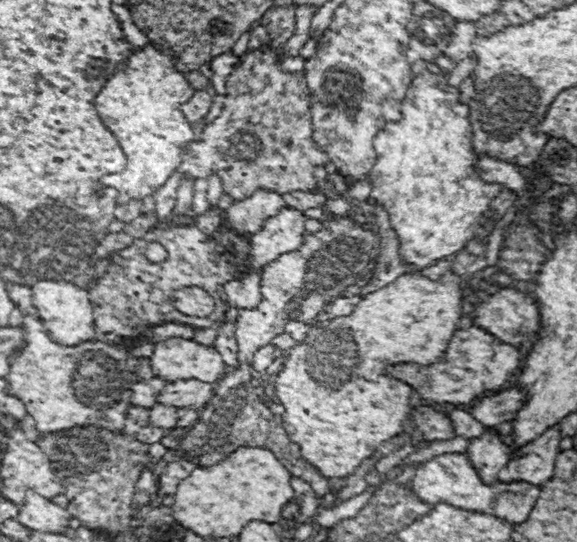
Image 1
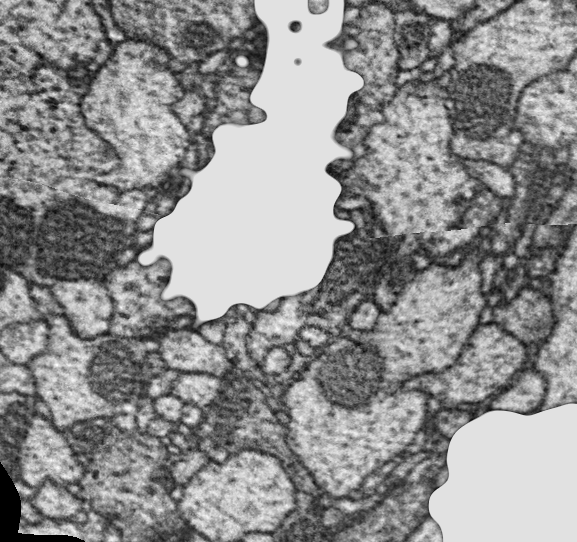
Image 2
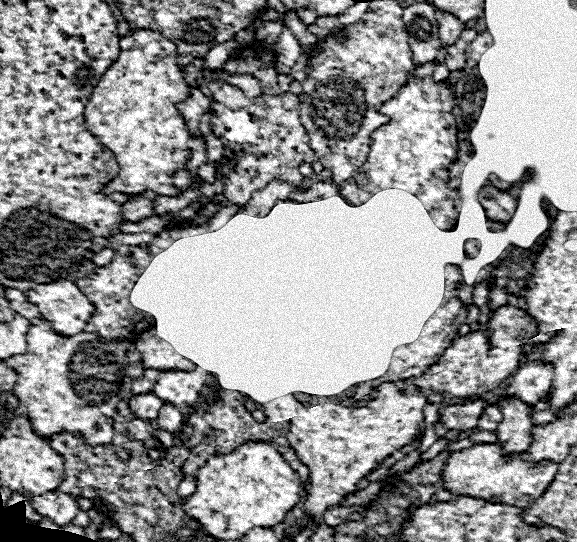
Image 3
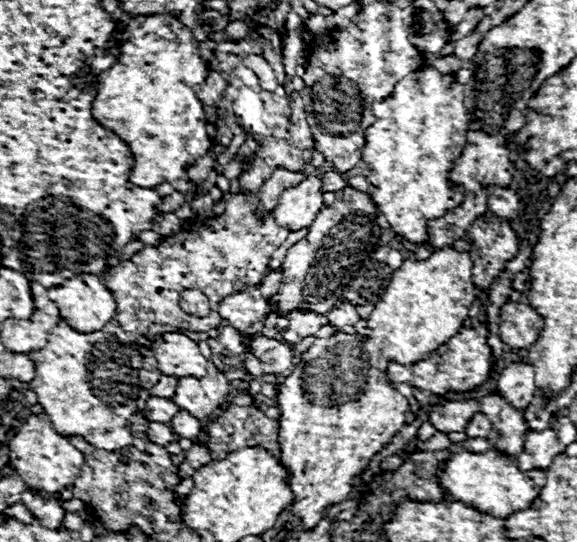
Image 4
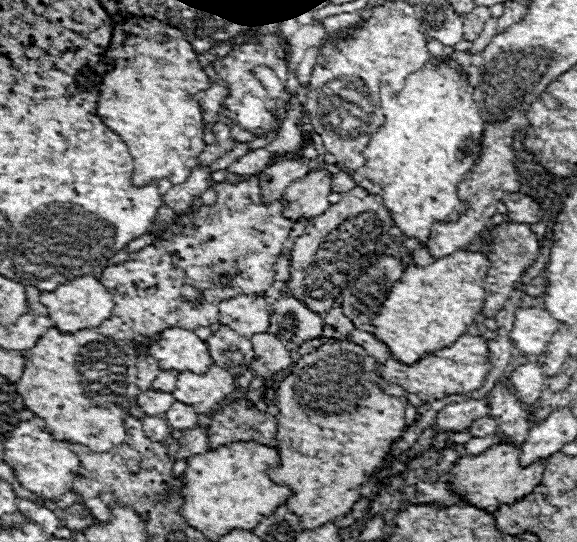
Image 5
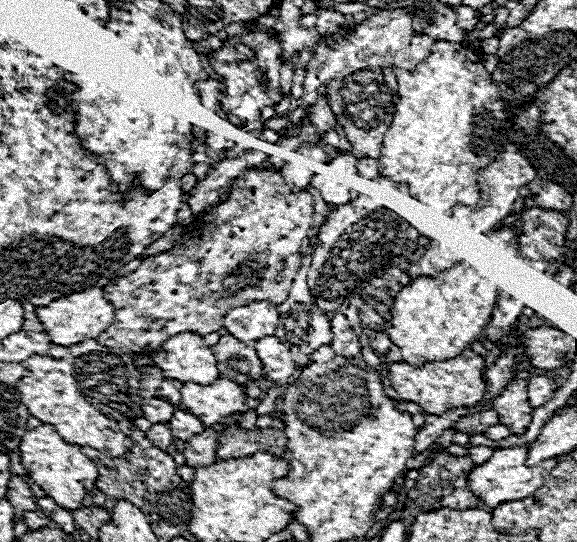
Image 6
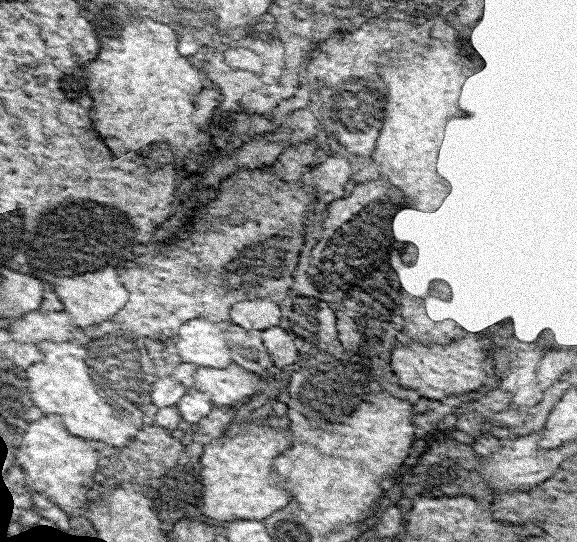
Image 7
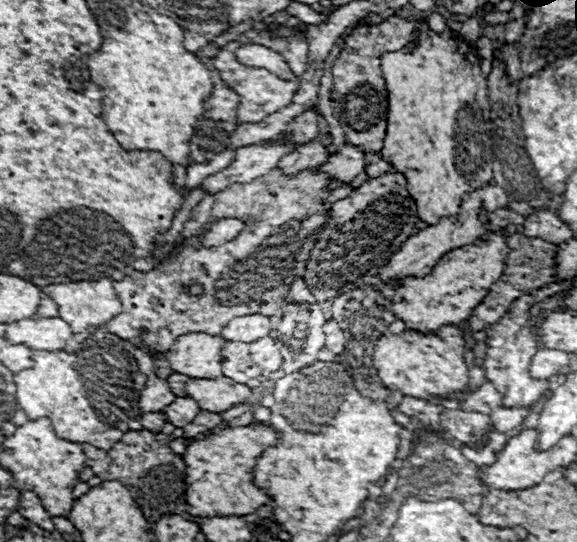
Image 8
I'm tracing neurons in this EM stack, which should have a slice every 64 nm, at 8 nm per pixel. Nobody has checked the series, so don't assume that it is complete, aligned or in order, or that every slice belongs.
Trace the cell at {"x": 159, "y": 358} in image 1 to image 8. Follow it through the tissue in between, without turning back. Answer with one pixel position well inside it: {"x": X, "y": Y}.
{"x": 195, "y": 356}

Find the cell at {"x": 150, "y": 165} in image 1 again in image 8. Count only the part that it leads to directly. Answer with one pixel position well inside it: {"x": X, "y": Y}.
{"x": 152, "y": 86}

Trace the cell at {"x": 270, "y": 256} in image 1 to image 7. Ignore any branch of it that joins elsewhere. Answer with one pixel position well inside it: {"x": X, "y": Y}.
{"x": 330, "y": 178}

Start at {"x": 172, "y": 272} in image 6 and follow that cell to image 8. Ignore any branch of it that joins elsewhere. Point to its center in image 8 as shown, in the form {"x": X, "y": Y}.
{"x": 283, "y": 213}

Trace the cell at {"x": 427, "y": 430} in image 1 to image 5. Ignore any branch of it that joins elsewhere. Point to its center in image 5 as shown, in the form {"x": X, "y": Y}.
{"x": 457, "y": 417}

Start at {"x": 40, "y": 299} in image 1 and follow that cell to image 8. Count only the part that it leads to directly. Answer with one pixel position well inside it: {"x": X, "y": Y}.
{"x": 86, "y": 305}

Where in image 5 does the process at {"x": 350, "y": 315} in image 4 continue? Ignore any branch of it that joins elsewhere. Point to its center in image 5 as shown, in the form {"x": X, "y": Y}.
{"x": 336, "y": 326}

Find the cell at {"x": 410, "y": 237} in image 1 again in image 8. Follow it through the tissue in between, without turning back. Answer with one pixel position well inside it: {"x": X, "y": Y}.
{"x": 439, "y": 134}

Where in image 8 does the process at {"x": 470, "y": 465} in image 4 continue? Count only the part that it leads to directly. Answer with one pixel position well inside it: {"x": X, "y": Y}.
{"x": 518, "y": 466}

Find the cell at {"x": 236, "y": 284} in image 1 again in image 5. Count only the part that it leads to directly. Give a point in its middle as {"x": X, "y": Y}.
{"x": 249, "y": 314}

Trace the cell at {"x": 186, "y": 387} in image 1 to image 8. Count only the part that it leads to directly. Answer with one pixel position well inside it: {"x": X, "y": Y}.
{"x": 220, "y": 395}

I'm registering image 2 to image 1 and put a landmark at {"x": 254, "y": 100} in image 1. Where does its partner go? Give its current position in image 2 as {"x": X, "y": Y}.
{"x": 244, "y": 106}

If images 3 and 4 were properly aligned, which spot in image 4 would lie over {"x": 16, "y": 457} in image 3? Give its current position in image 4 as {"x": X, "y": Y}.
{"x": 32, "y": 451}

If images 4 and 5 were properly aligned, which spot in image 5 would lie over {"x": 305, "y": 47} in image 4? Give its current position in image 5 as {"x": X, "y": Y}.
{"x": 313, "y": 50}

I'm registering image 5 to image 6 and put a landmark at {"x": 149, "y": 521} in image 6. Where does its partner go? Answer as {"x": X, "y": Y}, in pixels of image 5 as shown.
{"x": 140, "y": 512}

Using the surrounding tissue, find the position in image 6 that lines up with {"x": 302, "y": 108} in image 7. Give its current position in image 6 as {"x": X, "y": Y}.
{"x": 312, "y": 102}

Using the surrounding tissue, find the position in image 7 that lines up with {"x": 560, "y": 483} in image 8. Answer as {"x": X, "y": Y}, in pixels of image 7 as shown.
{"x": 569, "y": 478}

